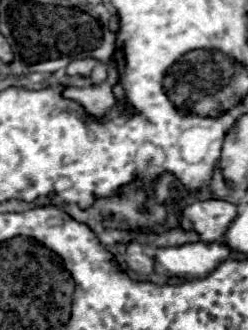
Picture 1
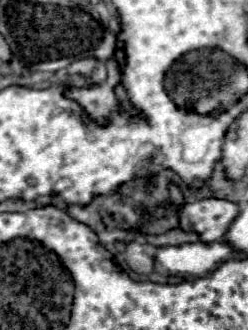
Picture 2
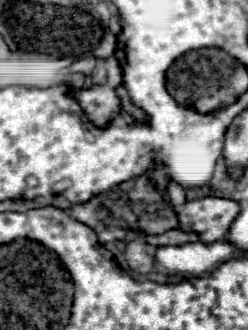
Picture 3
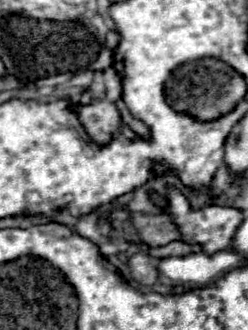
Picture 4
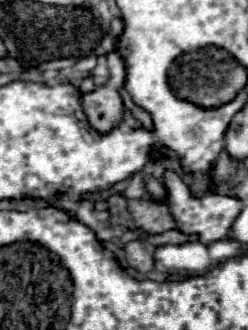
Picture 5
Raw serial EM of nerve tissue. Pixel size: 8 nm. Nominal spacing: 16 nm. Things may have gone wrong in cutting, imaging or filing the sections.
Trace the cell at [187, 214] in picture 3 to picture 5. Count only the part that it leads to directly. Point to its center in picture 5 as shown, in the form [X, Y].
[210, 217]

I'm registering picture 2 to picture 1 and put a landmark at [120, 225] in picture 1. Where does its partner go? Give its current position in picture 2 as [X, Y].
[120, 225]

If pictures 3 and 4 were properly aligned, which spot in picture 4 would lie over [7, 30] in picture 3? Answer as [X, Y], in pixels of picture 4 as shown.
[3, 47]

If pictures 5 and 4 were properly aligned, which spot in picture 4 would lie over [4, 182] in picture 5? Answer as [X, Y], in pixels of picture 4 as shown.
[5, 199]

